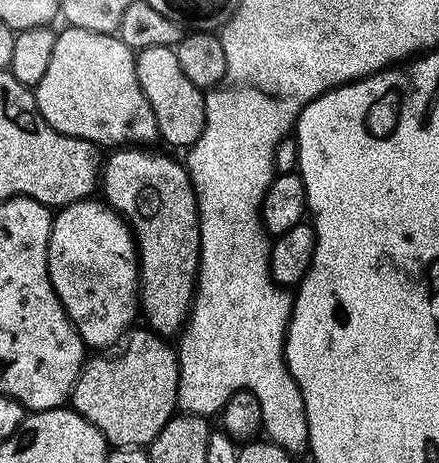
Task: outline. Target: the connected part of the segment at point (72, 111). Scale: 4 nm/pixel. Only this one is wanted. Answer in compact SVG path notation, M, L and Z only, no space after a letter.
M65 26L54 41L54 53L50 53L50 65L46 65L46 77L34 88L36 109L41 117L64 135L103 145L108 149L117 145L152 145L158 139L158 125L154 121L154 109L146 101L138 85L136 57L129 47L115 34L94 33L90 29Z

